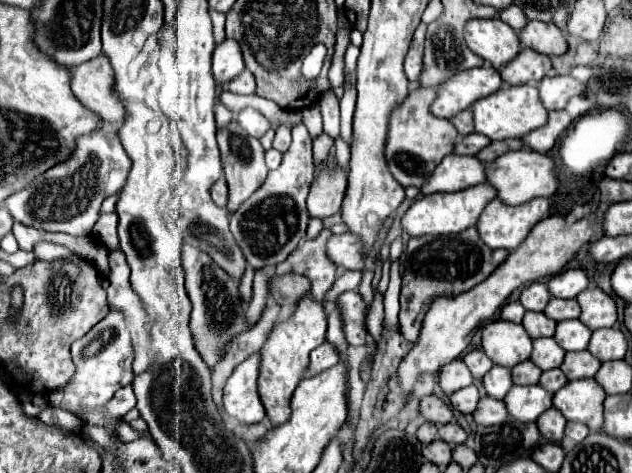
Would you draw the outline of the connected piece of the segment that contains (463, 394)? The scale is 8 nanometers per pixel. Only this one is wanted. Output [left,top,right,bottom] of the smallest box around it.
[451,384,479,414]

